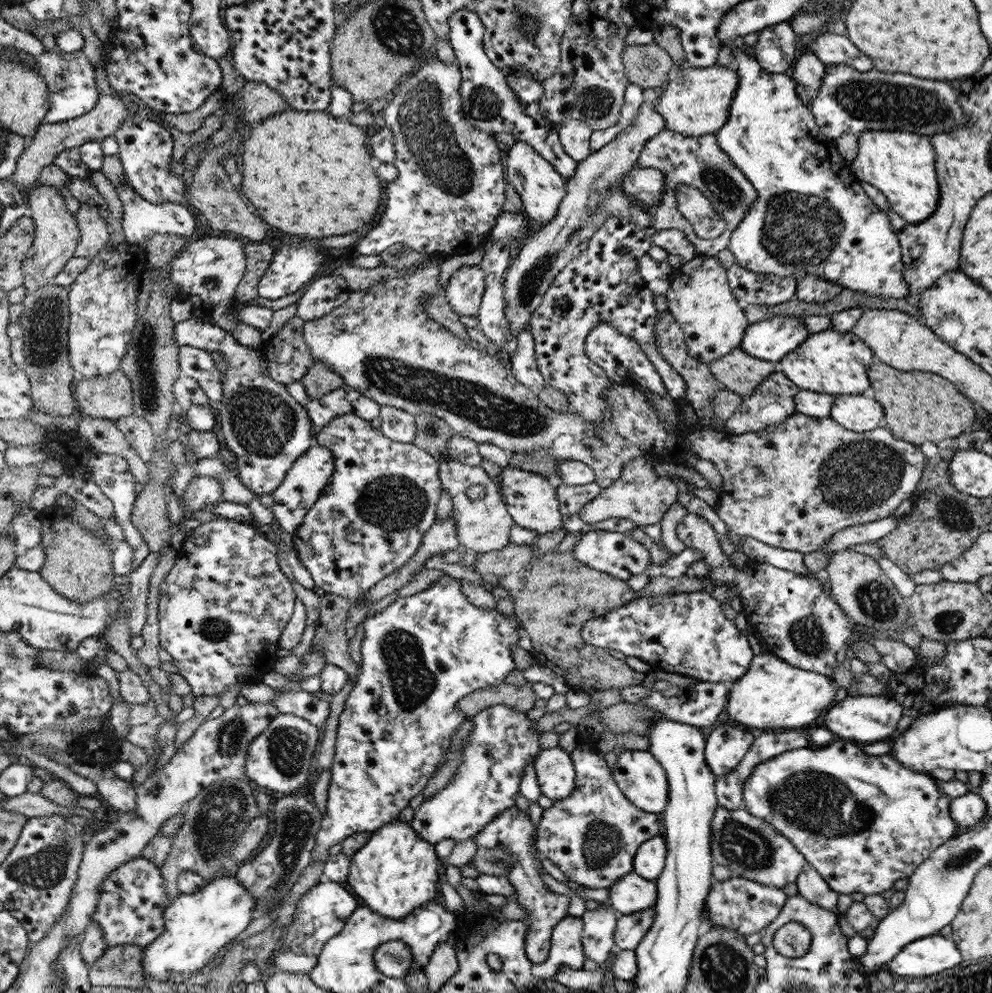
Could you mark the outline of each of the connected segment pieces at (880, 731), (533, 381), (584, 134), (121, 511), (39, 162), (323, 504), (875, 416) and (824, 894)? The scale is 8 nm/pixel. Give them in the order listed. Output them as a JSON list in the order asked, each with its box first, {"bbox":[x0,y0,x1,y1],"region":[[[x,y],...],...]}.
[{"bbox":[824,695,903,744],"region":[[[856,695],[835,702],[824,714],[824,728],[832,732],[835,738],[855,742],[856,744],[886,741],[897,735],[898,722],[903,716],[900,703],[887,695]]]},{"bbox":[510,328,545,392],"region":[[[528,328],[517,336],[517,345],[517,351],[510,355],[512,373],[522,385],[539,392],[545,381],[536,365],[533,336]]]},{"bbox":[558,119,592,162],"region":[[[568,119],[558,126],[558,134],[563,149],[576,162],[584,160],[592,151],[592,130],[584,121]]]},{"bbox":[88,453,149,571],"region":[[[100,453],[90,459],[91,474],[88,473],[88,478],[93,483],[98,483],[98,486],[102,489],[102,492],[113,502],[115,521],[123,529],[125,541],[133,548],[134,558],[132,561],[132,571],[143,561],[145,556],[148,556],[149,548],[142,535],[138,532],[138,529],[130,521],[131,511],[134,509],[136,493],[136,478],[130,471],[130,465],[128,461],[120,455]]]},{"bbox":[10,95,131,191],"region":[[[99,95],[99,102],[86,115],[79,116],[78,119],[64,121],[63,123],[44,123],[40,125],[34,139],[31,139],[26,147],[23,148],[19,156],[17,167],[10,178],[15,185],[22,191],[29,187],[36,186],[39,181],[40,171],[45,166],[53,163],[58,153],[66,151],[67,148],[79,147],[88,141],[101,142],[106,136],[113,135],[123,124],[125,120],[131,117],[128,106],[111,95]]]},{"bbox":[293,414,442,600],"region":[[[353,414],[335,416],[321,429],[314,430],[313,442],[314,445],[331,449],[331,453],[335,456],[335,468],[329,486],[324,491],[321,498],[311,508],[311,511],[308,512],[302,526],[294,532],[293,550],[300,559],[300,562],[306,566],[306,570],[310,572],[315,584],[322,588],[322,590],[325,590],[326,593],[337,594],[338,596],[354,600],[359,598],[359,596],[363,596],[369,588],[374,587],[375,584],[378,584],[378,582],[394,572],[394,570],[406,566],[409,558],[414,556],[418,548],[420,548],[425,532],[428,532],[428,529],[434,524],[437,518],[436,504],[438,504],[442,493],[441,480],[439,477],[439,462],[426,451],[420,450],[414,443],[406,444],[390,440],[390,438],[382,434],[380,429],[372,427],[369,420],[364,420]]]},{"bbox":[831,395,884,432],"region":[[[835,395],[831,417],[854,432],[868,432],[884,424],[882,406],[876,400],[860,395]]]},{"bbox":[795,865,840,915],"region":[[[810,865],[810,867],[804,869],[797,876],[795,883],[797,884],[797,892],[807,901],[840,915],[839,910],[836,908],[839,893],[828,886],[828,883],[814,867]]]}]

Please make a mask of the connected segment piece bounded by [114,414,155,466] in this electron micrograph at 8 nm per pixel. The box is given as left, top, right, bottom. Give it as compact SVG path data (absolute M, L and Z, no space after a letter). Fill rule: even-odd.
M134 414L117 419L115 425L124 434L130 446L136 450L147 466L151 464L155 436L149 422Z

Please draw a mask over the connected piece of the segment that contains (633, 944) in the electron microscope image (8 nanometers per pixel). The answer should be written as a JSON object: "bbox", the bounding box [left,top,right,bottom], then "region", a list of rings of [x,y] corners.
{"bbox":[614,906,655,950],"region":[[[655,906],[620,915],[614,933],[615,947],[620,950],[634,950],[655,921]]]}

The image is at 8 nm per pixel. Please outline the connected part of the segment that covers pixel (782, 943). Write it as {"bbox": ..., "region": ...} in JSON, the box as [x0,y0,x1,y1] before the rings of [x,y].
{"bbox":[773,922,811,959],"region":[[[789,922],[776,931],[773,945],[782,956],[791,959],[807,956],[811,946],[811,932],[800,923]]]}

